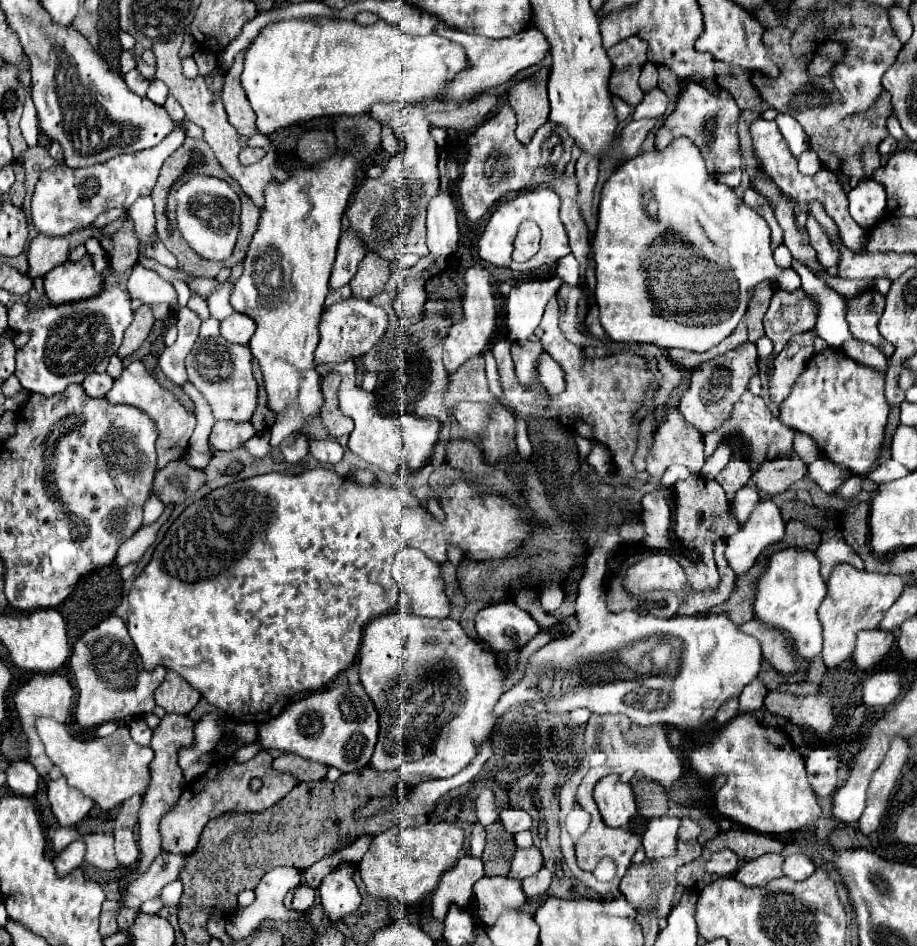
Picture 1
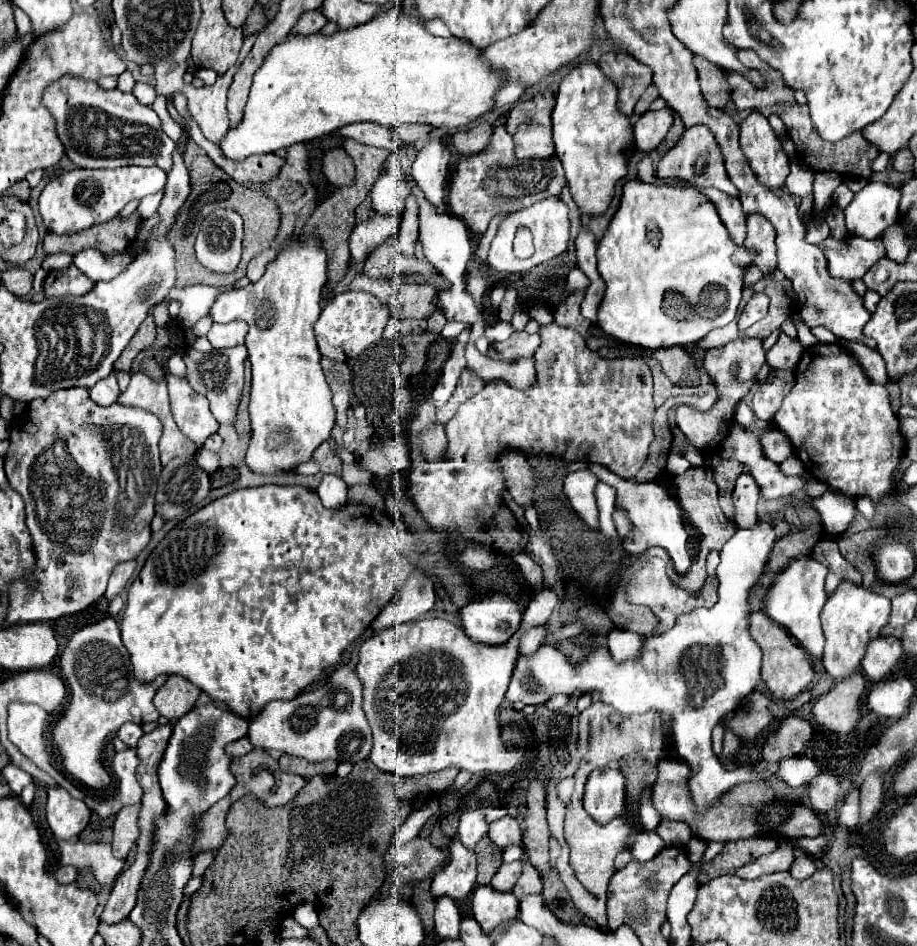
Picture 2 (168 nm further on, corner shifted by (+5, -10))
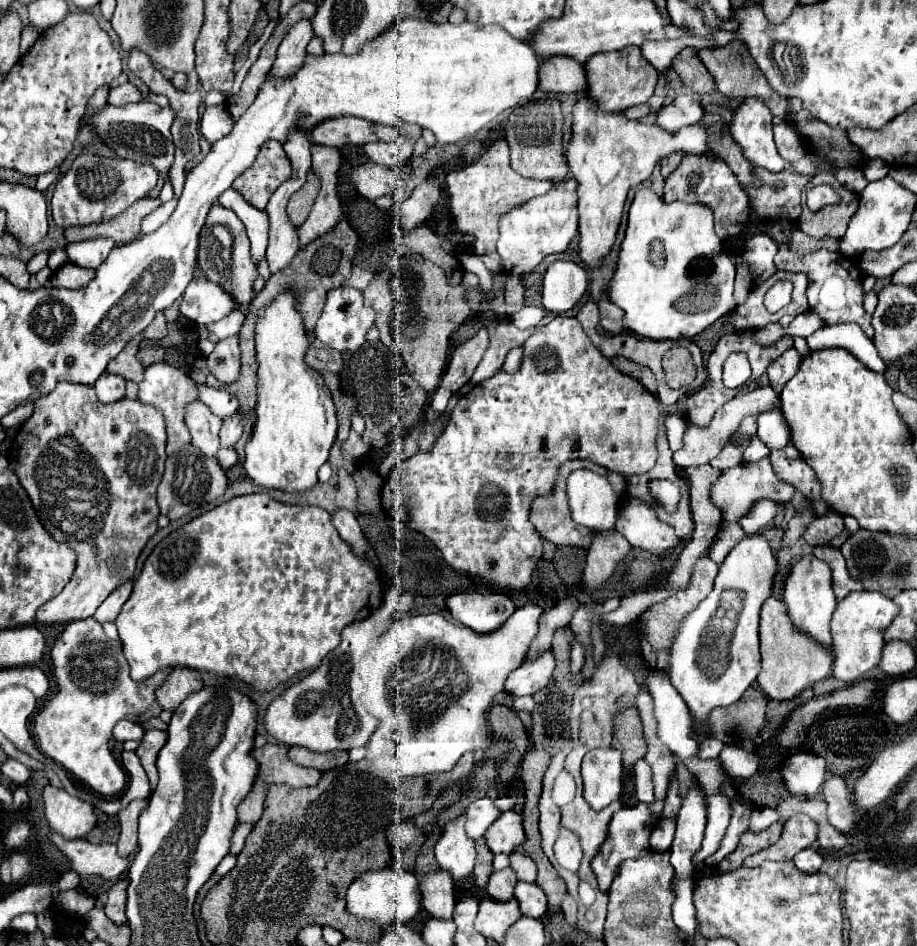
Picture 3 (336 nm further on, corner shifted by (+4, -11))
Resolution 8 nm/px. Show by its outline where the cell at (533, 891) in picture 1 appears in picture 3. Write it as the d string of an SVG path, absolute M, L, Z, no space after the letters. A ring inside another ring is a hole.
M522 851L510 853L510 867L516 871L520 881L526 881L526 883L536 881L536 865L526 853L522 853Z

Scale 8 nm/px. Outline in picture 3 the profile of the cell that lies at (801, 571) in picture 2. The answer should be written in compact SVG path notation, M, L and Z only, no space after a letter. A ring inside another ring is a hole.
M804 555L790 571L786 585L784 585L784 603L788 607L788 615L796 627L806 631L810 637L814 637L818 643L830 647L832 635L830 635L830 619L836 609L836 597L832 591L832 579L830 579L830 567L822 563L814 555Z

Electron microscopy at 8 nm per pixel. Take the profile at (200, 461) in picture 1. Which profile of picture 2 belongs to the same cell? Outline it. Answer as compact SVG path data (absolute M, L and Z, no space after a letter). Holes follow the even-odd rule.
M203 448L195 454L195 462L207 474L213 474L219 468L219 456L213 454L213 452L209 452L209 450L203 450Z

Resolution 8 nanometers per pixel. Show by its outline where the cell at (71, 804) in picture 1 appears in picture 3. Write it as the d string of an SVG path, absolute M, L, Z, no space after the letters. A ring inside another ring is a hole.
M46 785L42 791L44 813L52 831L64 839L86 837L96 825L96 813L90 803L68 795L64 789Z

